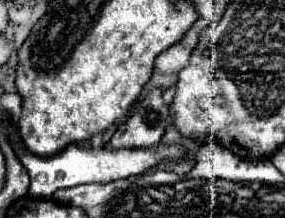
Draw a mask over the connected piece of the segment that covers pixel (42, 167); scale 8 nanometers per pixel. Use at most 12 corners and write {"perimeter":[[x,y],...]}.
{"perimeter":[[19,143],[29,195],[147,173],[183,159],[179,145],[85,149],[41,159]]}

